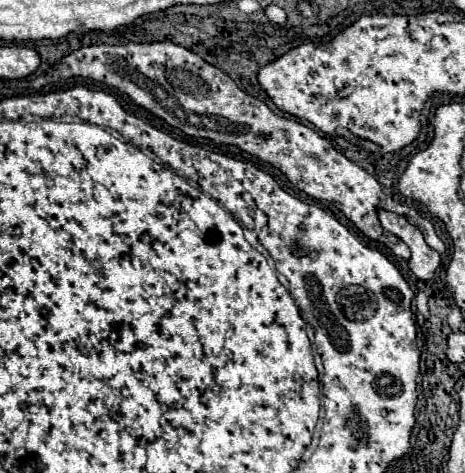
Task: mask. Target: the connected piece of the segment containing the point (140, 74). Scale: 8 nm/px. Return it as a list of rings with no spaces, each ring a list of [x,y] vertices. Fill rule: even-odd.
[[[171,41],[81,47],[69,53],[67,57],[63,57],[45,75],[39,75],[33,81],[25,81],[25,83],[27,87],[39,89],[47,83],[55,83],[69,77],[83,77],[83,79],[93,79],[93,81],[111,85],[131,95],[131,101],[135,105],[151,111],[153,115],[161,117],[171,127],[181,129],[189,137],[211,139],[223,145],[237,145],[245,153],[255,155],[265,163],[271,163],[281,173],[285,173],[287,179],[303,193],[321,201],[341,203],[341,211],[345,213],[347,219],[351,219],[357,225],[361,233],[365,233],[373,241],[383,243],[393,251],[393,255],[401,259],[411,257],[409,269],[419,279],[423,281],[433,279],[435,269],[439,267],[439,253],[445,251],[445,245],[437,237],[433,225],[427,219],[423,219],[415,209],[399,205],[391,197],[387,197],[375,177],[371,177],[353,161],[349,161],[317,131],[303,125],[301,121],[275,115],[265,101],[255,99],[245,91],[241,91],[229,75],[209,65],[189,49],[175,45]],[[377,211],[379,211],[379,219],[377,219]],[[401,215],[405,215],[413,225]]]

